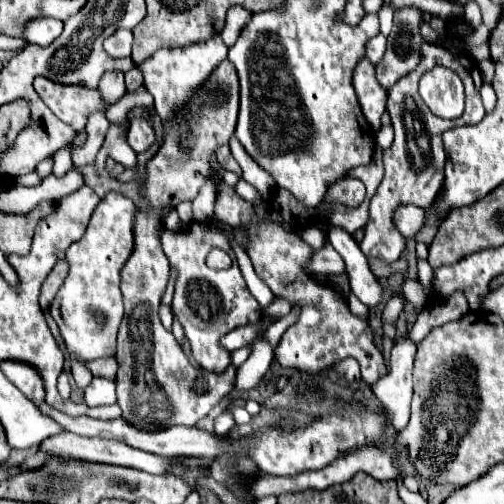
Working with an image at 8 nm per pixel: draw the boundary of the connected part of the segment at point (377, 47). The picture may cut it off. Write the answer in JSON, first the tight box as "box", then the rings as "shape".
{"box":[366,33,387,66],"shape":[[[379,33],[366,44],[366,53],[370,61],[376,66],[386,51],[387,40]]]}

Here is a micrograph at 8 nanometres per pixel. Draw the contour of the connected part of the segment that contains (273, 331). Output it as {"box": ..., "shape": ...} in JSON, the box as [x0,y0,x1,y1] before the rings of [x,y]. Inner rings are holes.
{"box":[266,306,299,347],"shape":[[[298,306],[292,307],[290,311],[290,315],[288,317],[284,317],[284,319],[280,319],[278,323],[274,323],[274,325],[270,325],[268,327],[268,333],[266,333],[266,339],[268,339],[268,343],[274,347],[274,345],[278,345],[278,341],[280,341],[282,337],[282,333],[284,333],[284,329],[286,327],[290,327],[298,320],[299,310]]]}

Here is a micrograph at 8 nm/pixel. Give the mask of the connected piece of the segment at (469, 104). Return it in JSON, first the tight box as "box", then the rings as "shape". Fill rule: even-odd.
{"box":[360,43,486,263],"shape":[[[424,43],[420,45],[420,63],[418,67],[408,73],[406,77],[402,77],[394,87],[390,87],[386,91],[388,99],[386,99],[386,111],[390,115],[392,121],[392,129],[394,129],[394,143],[388,151],[384,151],[384,181],[380,183],[376,195],[370,201],[370,225],[366,225],[364,231],[364,239],[360,241],[360,251],[364,253],[364,257],[370,261],[372,257],[376,259],[386,259],[386,263],[394,263],[404,249],[406,239],[394,229],[392,223],[392,213],[398,205],[402,203],[412,203],[416,207],[430,207],[442,187],[442,177],[444,177],[444,163],[446,163],[446,155],[442,149],[442,133],[454,127],[462,127],[462,125],[474,125],[480,123],[482,117],[486,115],[482,99],[480,99],[480,73],[478,69],[474,69],[474,79],[470,75],[470,71],[464,67],[460,57],[454,57],[452,53],[448,53],[442,45],[430,45]],[[442,65],[448,67],[452,71],[456,71],[466,87],[466,111],[462,117],[446,121],[446,119],[438,119],[436,115],[432,115],[432,111],[426,107],[426,103],[422,101],[422,97],[418,97],[418,79],[422,77],[422,73],[430,71],[432,67]]]}

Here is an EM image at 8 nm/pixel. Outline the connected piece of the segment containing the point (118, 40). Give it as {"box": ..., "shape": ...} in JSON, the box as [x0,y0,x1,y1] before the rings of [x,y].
{"box":[104,29,132,57],"shape":[[[120,29],[110,39],[104,41],[104,49],[110,53],[110,57],[130,57],[132,47],[132,31]]]}

